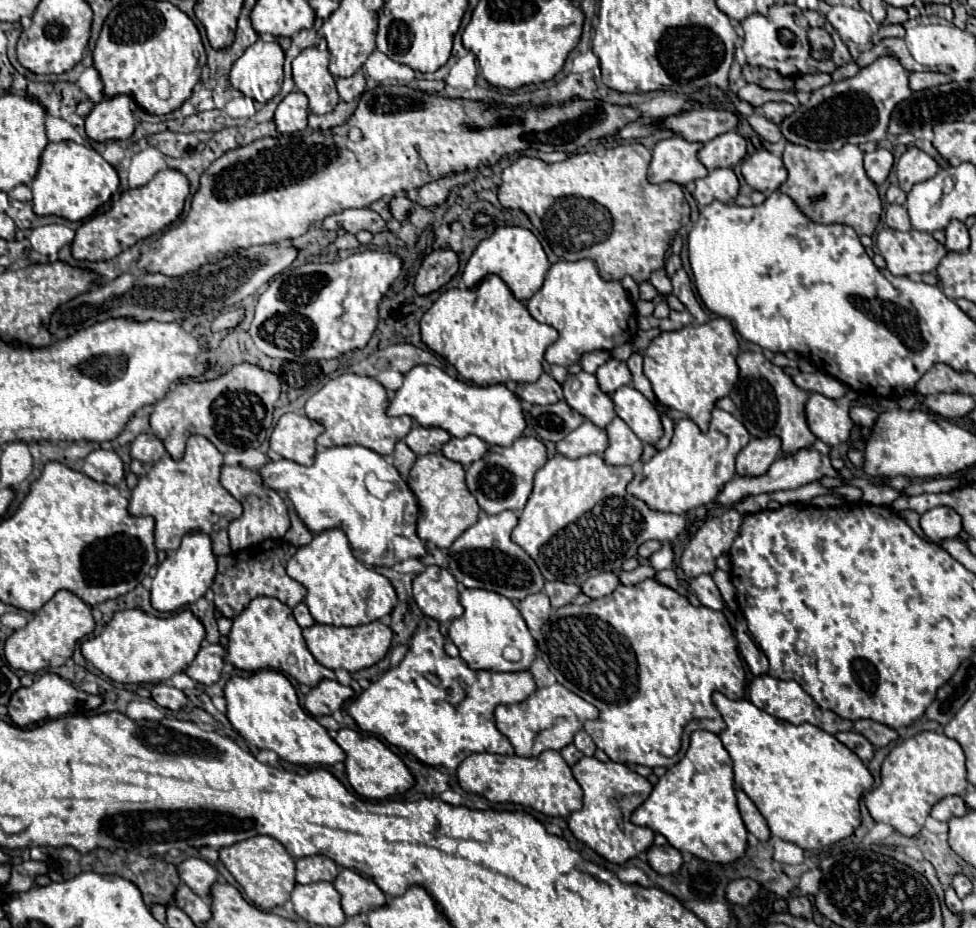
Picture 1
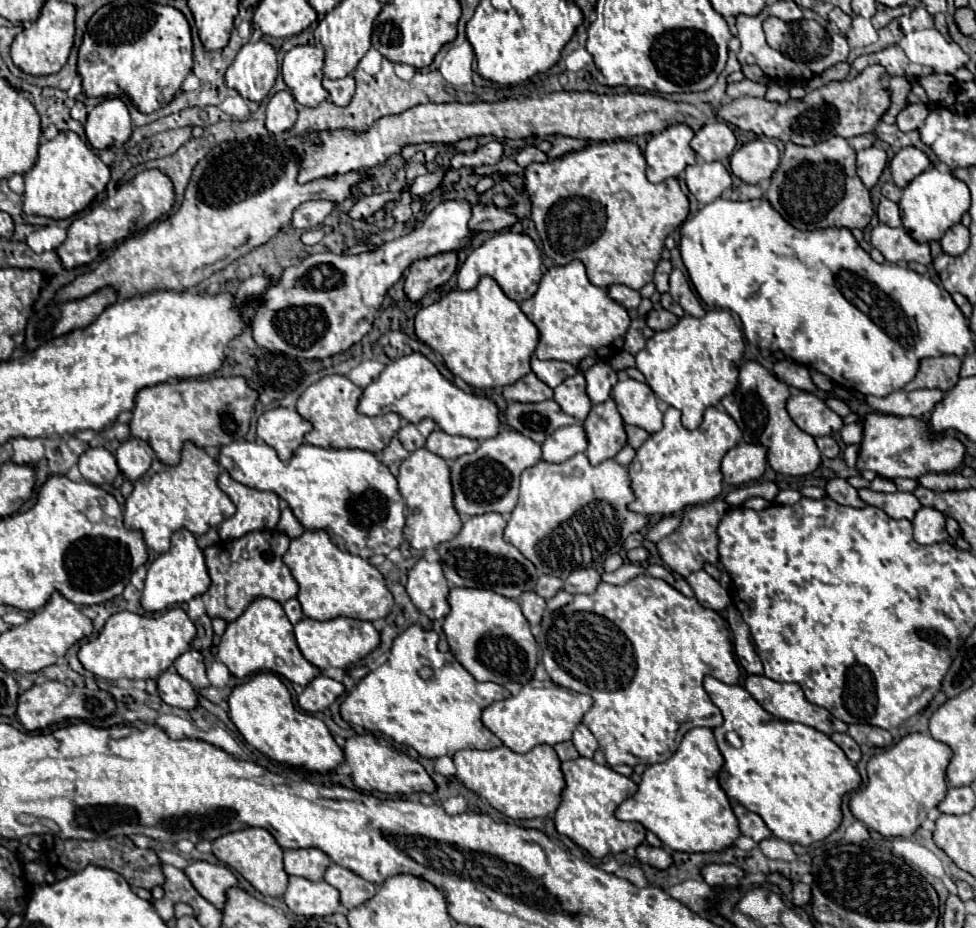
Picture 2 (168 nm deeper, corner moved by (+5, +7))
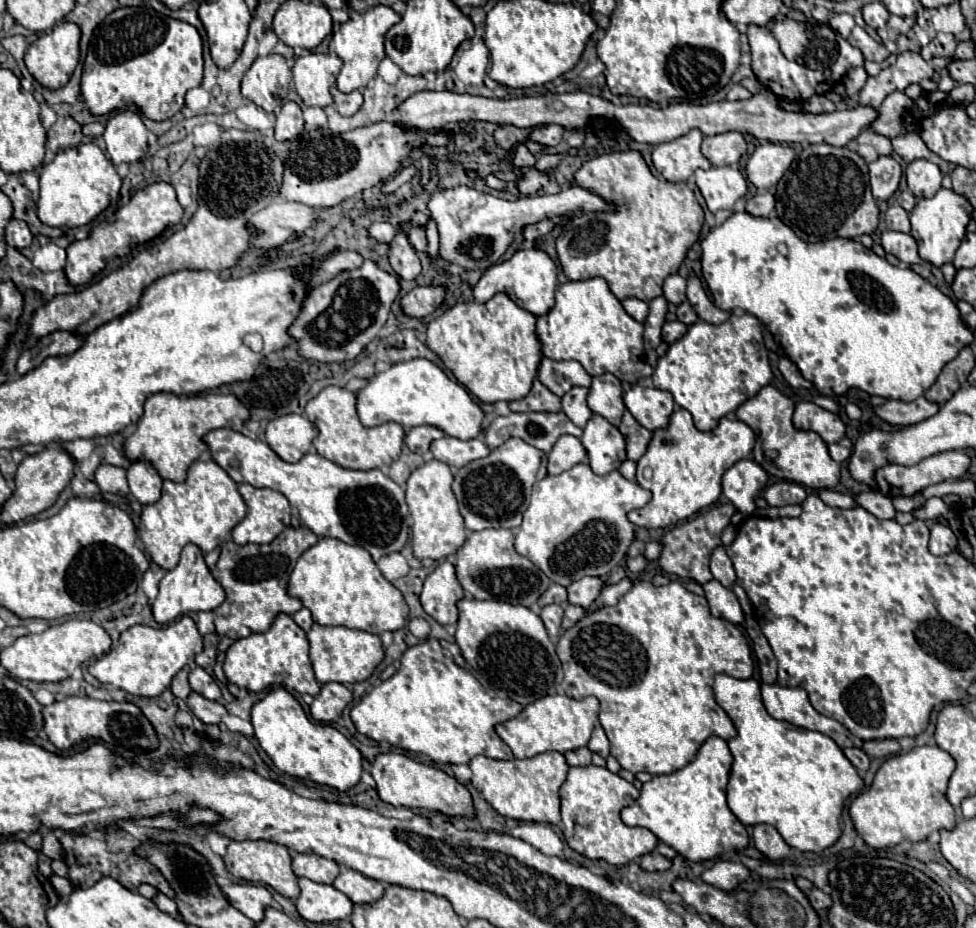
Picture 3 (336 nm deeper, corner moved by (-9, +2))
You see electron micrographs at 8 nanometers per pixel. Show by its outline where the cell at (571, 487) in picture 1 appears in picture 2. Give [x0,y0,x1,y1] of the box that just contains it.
[504,453,648,579]

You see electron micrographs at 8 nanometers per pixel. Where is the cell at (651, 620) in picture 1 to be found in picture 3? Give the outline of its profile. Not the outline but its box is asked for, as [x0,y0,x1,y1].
[556,580,754,776]

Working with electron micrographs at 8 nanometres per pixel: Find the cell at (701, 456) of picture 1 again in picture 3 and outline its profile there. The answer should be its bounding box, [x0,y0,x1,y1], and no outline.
[628,410,754,528]

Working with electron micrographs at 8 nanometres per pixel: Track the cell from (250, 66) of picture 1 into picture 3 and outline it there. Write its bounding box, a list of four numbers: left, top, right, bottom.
[242,54,292,112]

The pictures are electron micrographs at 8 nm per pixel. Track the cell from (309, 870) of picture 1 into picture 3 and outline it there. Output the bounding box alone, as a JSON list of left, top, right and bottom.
[292,854,340,884]

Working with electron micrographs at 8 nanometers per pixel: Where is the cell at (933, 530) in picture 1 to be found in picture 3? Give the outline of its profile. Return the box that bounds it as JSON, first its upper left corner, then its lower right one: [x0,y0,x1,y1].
[930,522,956,556]

